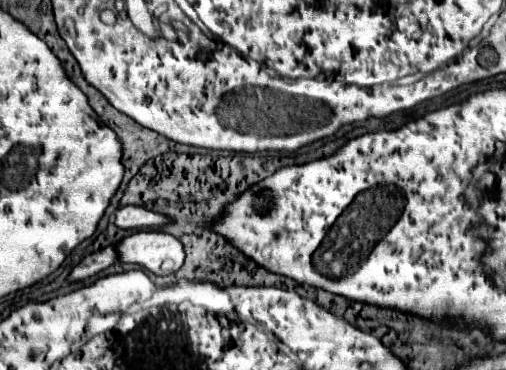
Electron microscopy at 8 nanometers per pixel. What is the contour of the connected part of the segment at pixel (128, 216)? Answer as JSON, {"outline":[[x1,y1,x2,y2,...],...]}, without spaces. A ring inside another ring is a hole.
{"outline":[[124,206,116,212,116,226,118,228,146,228,146,226,160,226,166,224,168,216,156,214,142,206]]}

